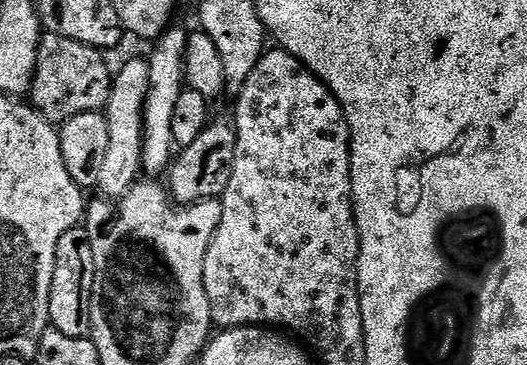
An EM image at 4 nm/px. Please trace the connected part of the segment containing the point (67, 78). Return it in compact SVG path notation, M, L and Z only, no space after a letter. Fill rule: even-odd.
M46 32L37 52L37 70L33 76L31 104L54 127L75 119L75 115L99 113L109 102L114 74L109 73L106 54L87 43L67 39L58 33Z

